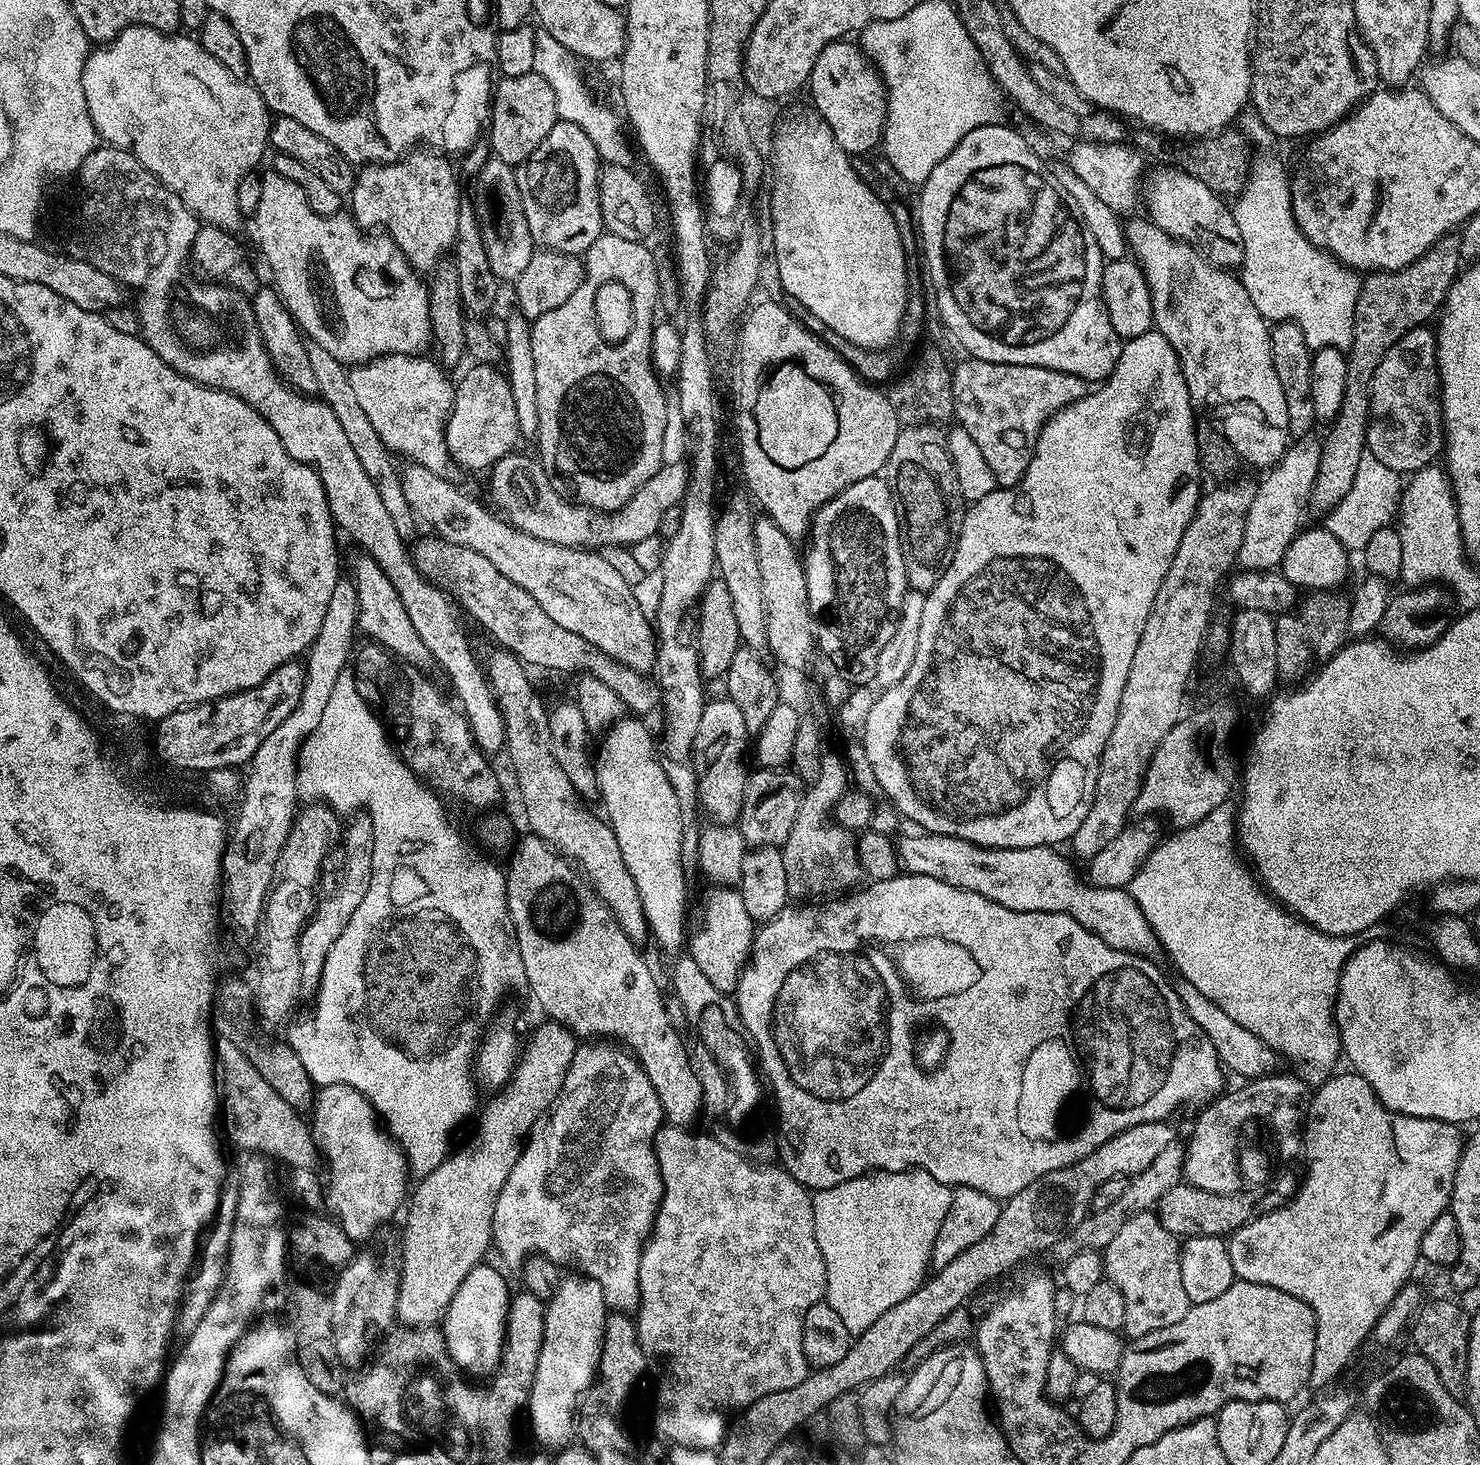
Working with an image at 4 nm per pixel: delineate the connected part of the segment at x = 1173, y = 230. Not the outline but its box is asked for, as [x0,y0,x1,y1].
[1142,166,1244,269]

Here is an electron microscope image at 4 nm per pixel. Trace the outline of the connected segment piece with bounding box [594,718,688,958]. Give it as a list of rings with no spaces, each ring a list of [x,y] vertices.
[[[617,719],[603,733],[605,736],[600,744],[600,753],[597,751],[594,756],[596,781],[600,792],[598,798],[606,808],[604,814],[618,839],[623,862],[630,876],[634,878],[635,885],[638,886],[648,931],[654,940],[656,938],[659,948],[669,958],[674,958],[685,949],[688,932],[688,925],[686,926],[684,920],[688,874],[681,862],[681,808],[678,806],[674,788],[670,785],[666,772],[662,770],[662,762],[658,755],[657,745],[654,743],[654,736],[652,740],[651,734],[639,724],[641,722],[639,719],[630,719],[632,720]]]

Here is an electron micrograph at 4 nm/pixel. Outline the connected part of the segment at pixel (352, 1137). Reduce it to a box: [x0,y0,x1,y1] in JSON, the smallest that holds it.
[311,1084,410,1242]

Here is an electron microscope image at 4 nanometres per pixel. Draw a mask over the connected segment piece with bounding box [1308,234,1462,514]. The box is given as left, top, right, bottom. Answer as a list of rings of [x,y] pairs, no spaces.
[[[1449,234],[1434,242],[1434,246],[1410,266],[1397,272],[1374,272],[1363,277],[1354,316],[1352,347],[1346,352],[1346,394],[1342,398],[1342,410],[1338,410],[1335,420],[1331,421],[1329,428],[1332,429],[1320,447],[1320,466],[1308,499],[1311,511],[1327,514],[1338,501],[1351,497],[1358,462],[1368,443],[1374,370],[1378,370],[1378,362],[1382,362],[1386,350],[1390,350],[1398,338],[1412,328],[1427,325],[1428,319],[1432,315],[1433,319],[1443,309],[1444,299],[1461,268],[1460,237]]]

